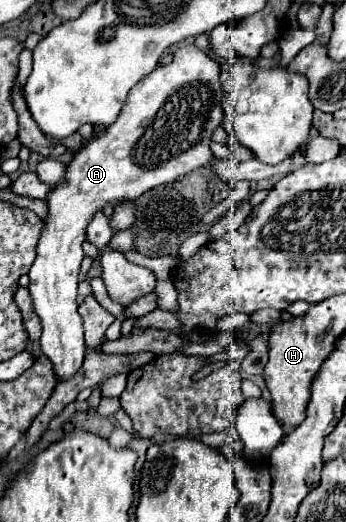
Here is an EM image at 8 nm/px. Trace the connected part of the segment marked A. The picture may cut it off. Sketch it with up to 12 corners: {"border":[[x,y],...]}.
{"border":[[196,45],[132,87],[50,191],[28,273],[58,377],[86,353],[84,233],[214,159],[220,65]]}

